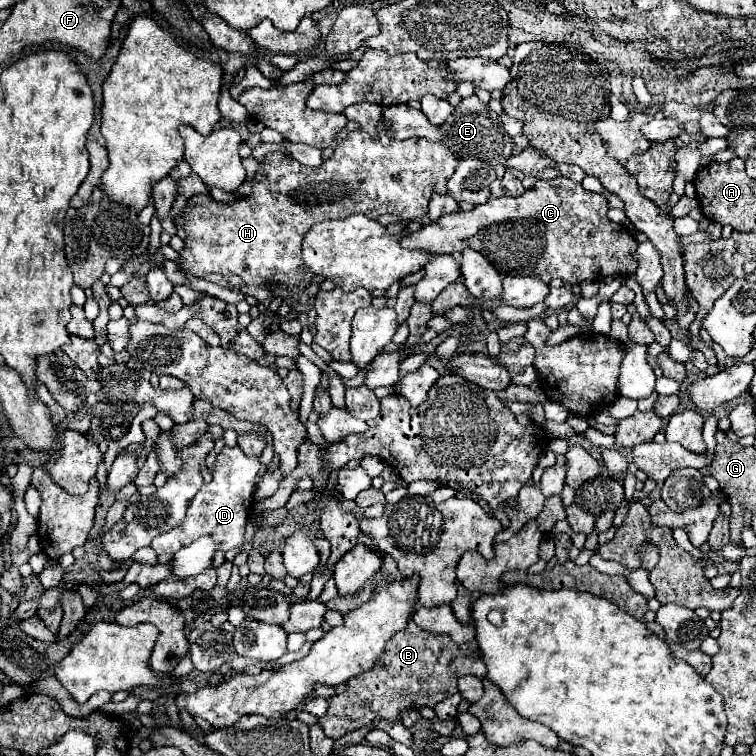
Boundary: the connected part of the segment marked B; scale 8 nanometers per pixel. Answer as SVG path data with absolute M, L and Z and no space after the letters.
M410 621L406 625L406 629L398 631L388 643L384 653L380 655L380 661L376 661L376 665L366 671L360 673L356 677L352 677L346 683L346 691L340 695L334 695L328 703L328 713L324 717L320 717L320 725L326 733L326 737L330 739L340 739L342 735L360 729L364 725L370 725L372 721L378 719L388 719L388 721L398 721L400 711L404 709L420 709L420 707L434 707L436 703L440 703L442 699L458 693L458 679L462 675L476 675L480 679L486 677L486 665L482 661L482 653L476 645L476 641L458 645L454 643L448 635L436 635L436 633L428 633L424 629L420 629L414 621Z

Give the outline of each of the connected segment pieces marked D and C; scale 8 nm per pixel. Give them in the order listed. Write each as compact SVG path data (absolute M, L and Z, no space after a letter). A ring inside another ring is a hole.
M224 447L220 451L220 455L216 457L216 465L212 469L212 481L206 483L198 493L196 497L192 499L192 503L188 505L188 511L186 511L186 517L184 521L176 527L176 529L170 529L168 533L162 533L160 537L156 537L152 541L152 549L158 553L158 555L174 555L178 549L194 543L198 537L202 535L210 535L214 541L216 541L216 549L220 551L230 551L230 549L236 549L242 545L244 541L244 529L246 529L246 523L248 523L248 511L252 509L252 493L254 493L254 487L256 487L256 477L264 475L266 473L266 467L260 465L258 457L248 457L244 455L244 451L240 447Z
M568 177L538 179L520 197L490 197L486 203L476 205L472 211L458 211L454 215L444 215L434 223L430 221L420 231L406 235L402 245L430 251L432 255L454 255L462 253L466 247L472 247L482 253L502 275L532 275L544 283L560 277L570 285L578 285L586 279L596 281L608 275L632 275L636 271L636 259L632 253L636 251L638 243L628 227L608 221L606 211L608 201L604 195L590 193Z

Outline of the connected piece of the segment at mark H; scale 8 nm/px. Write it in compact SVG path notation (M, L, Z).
M364 129L350 131L348 139L342 141L340 145L336 145L332 157L330 157L328 161L324 161L324 163L322 163L320 167L316 167L316 169L298 163L298 161L292 159L290 155L284 155L284 153L268 153L268 155L264 157L262 165L260 165L260 167L262 167L262 173L266 173L266 177L262 177L262 181L254 185L252 195L248 195L248 197L238 197L238 199L230 201L230 203L216 201L212 195L204 195L204 193L194 195L194 197L188 199L188 203L186 203L184 211L182 211L182 223L184 223L186 239L184 239L184 249L180 251L180 259L178 259L176 263L180 265L180 269L182 269L186 275L200 277L200 279L202 279L202 277L208 277L208 275L212 275L212 273L220 273L220 275L232 273L232 275L238 275L238 277L244 281L244 285L282 285L282 287L286 287L286 289L292 291L292 293L304 291L304 289L312 283L312 277L314 277L312 271L304 265L302 253L300 253L300 249L302 249L302 239L304 239L304 235L310 231L310 225L320 223L320 221L324 221L324 219L346 219L346 217L350 217L350 215L354 215L354 213L362 213L362 215L366 215L368 219L378 219L378 217L384 215L384 213L394 213L394 215L398 215L404 223L414 221L414 219L418 219L418 217L424 217L424 215L428 213L428 201L432 199L432 195L434 195L434 193L446 193L446 181L448 181L448 177L452 177L456 165L458 165L458 159L456 159L448 149L444 149L440 143L432 143L432 141L426 141L426 139L404 139L404 141L392 141L388 147L384 147L380 141L370 139L370 135L368 135Z

